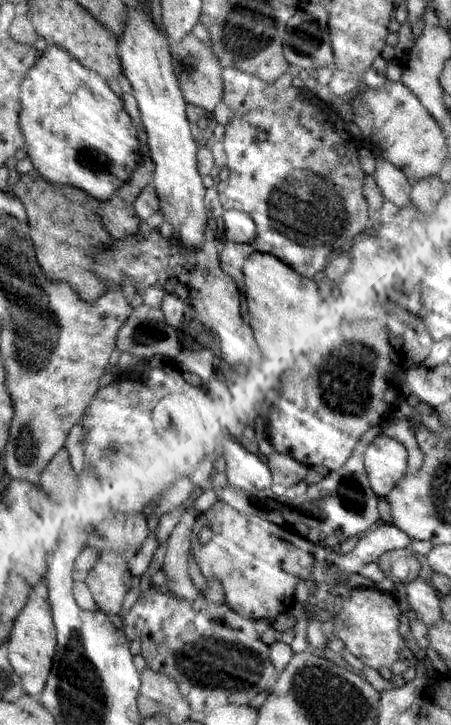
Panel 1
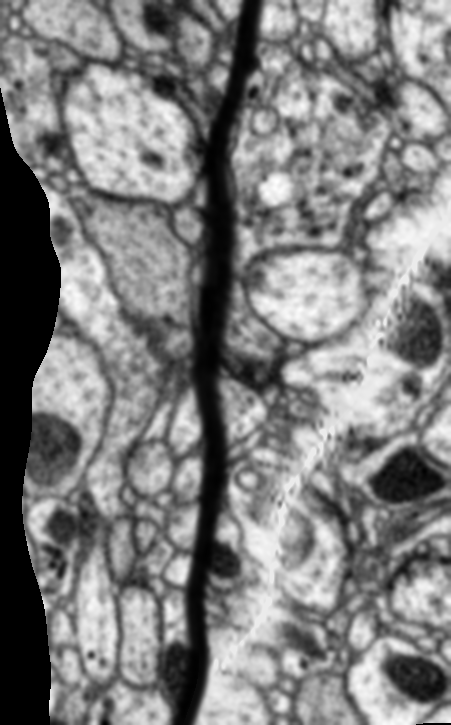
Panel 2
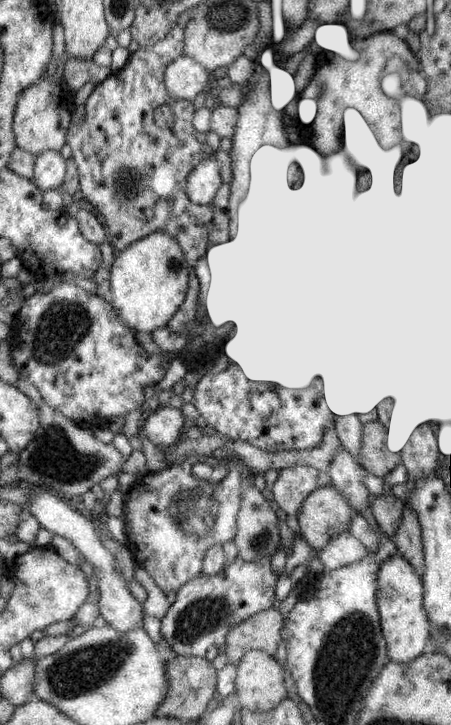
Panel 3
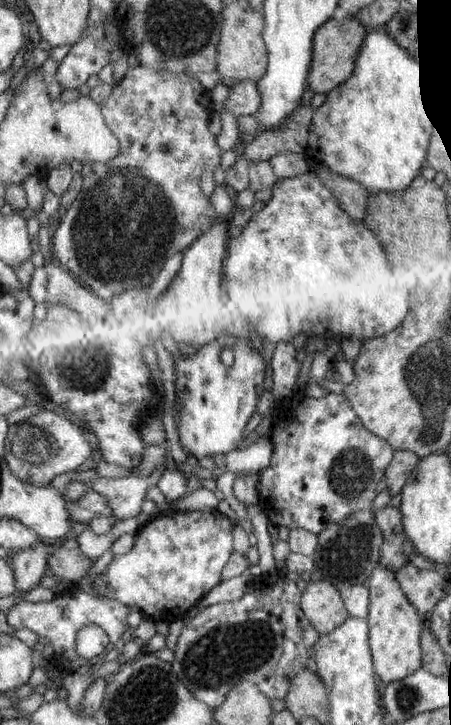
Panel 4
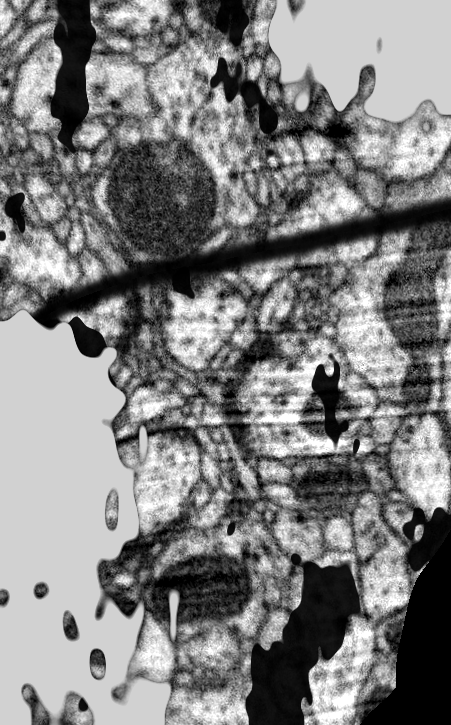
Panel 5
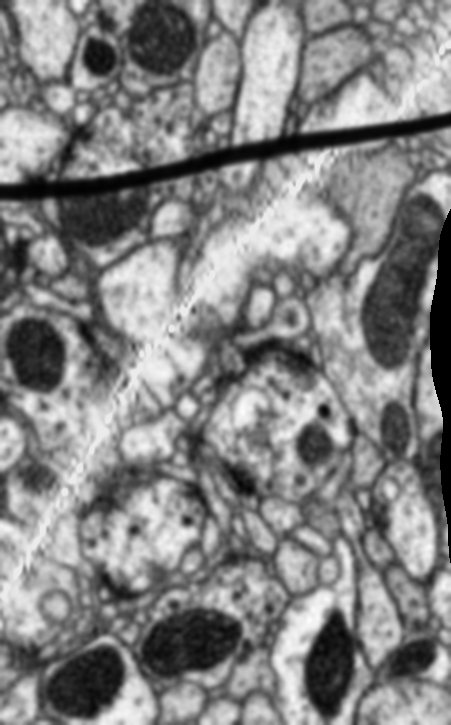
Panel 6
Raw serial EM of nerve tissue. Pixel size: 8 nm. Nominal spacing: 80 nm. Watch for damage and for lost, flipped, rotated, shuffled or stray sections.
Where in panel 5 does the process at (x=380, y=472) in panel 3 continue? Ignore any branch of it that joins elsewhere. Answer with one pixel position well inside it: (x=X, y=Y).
(x=390, y=414)

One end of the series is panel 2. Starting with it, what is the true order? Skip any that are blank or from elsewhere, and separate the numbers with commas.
2, 3, 1, 6, 5, 4

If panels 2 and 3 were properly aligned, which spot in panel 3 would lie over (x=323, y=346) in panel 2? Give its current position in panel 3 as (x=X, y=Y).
(x=135, y=342)

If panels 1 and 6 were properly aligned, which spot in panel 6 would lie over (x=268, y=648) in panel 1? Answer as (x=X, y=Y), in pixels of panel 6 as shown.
(x=138, y=629)

